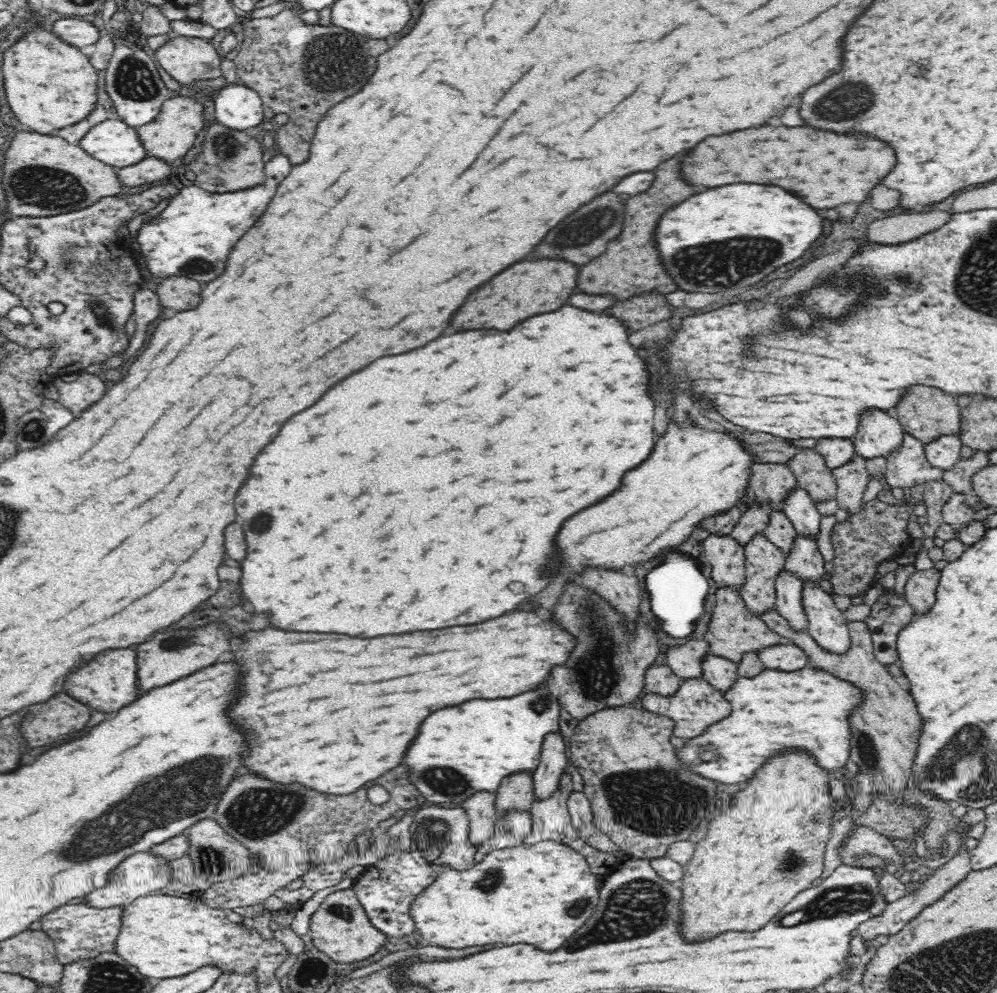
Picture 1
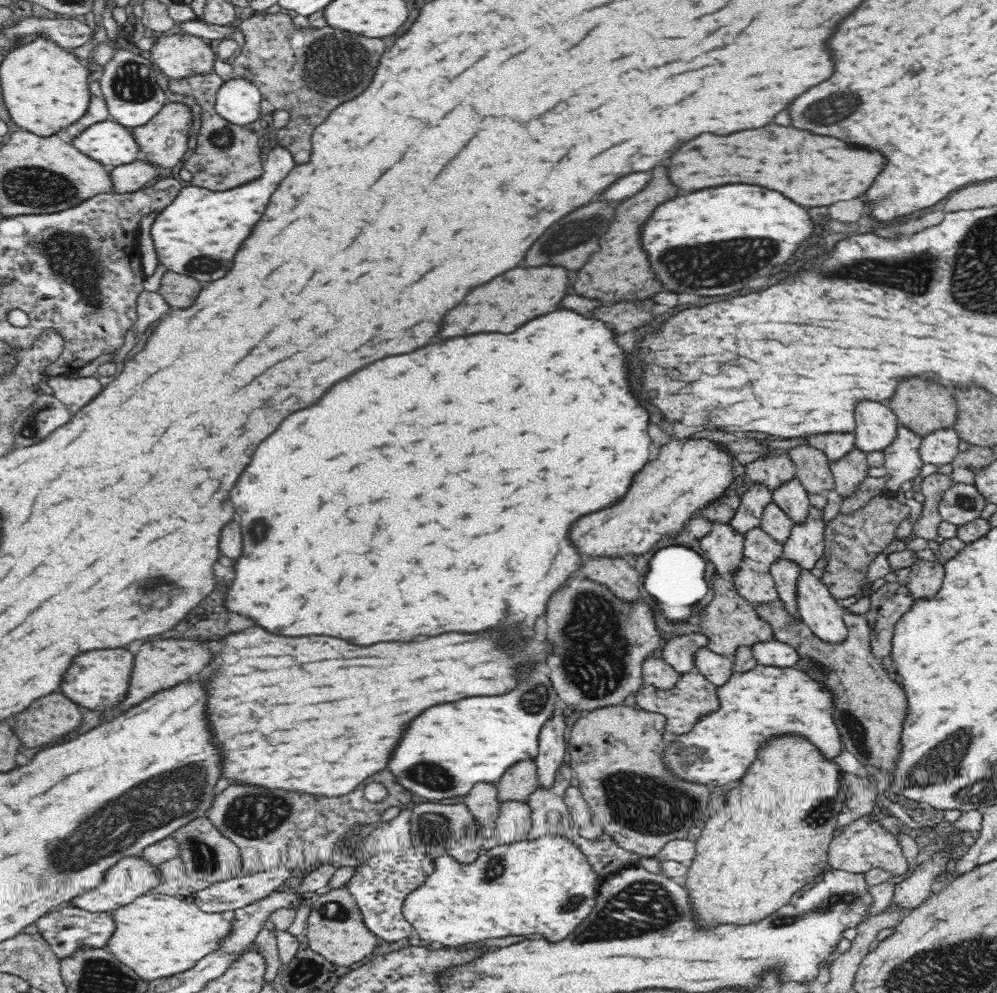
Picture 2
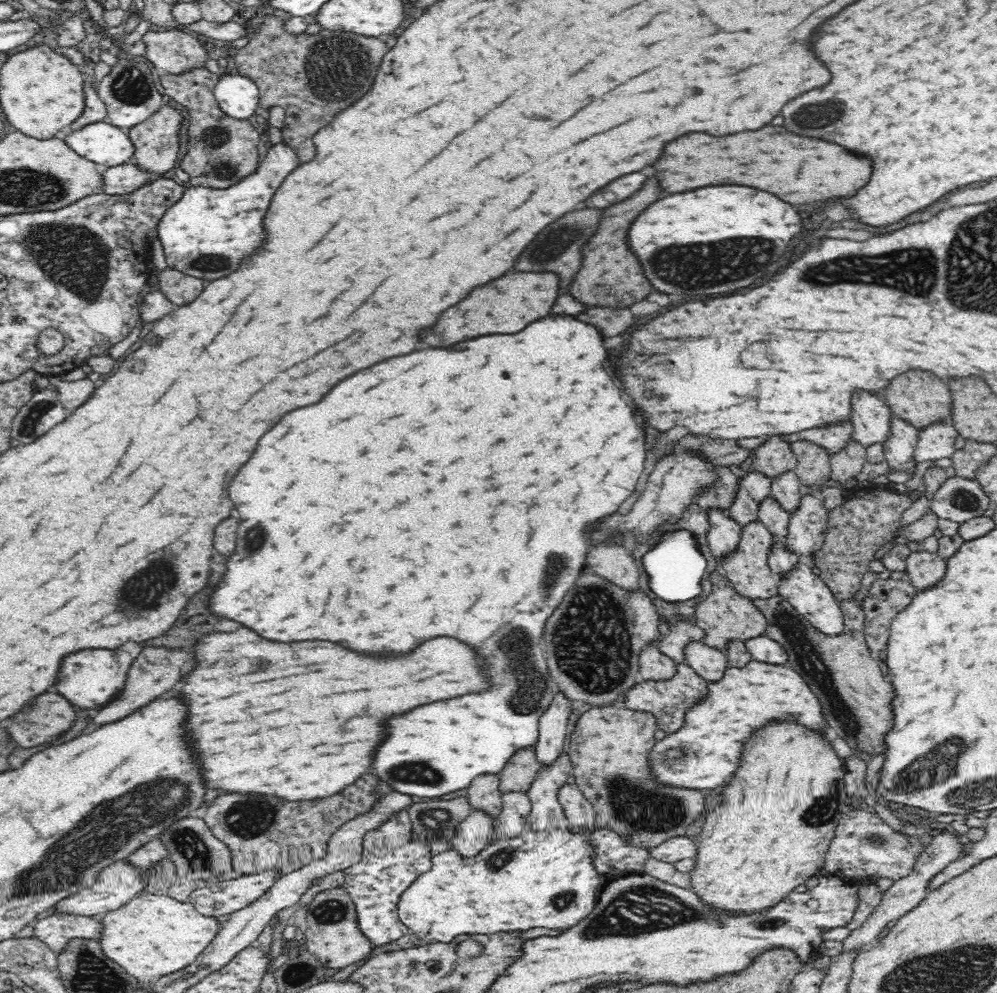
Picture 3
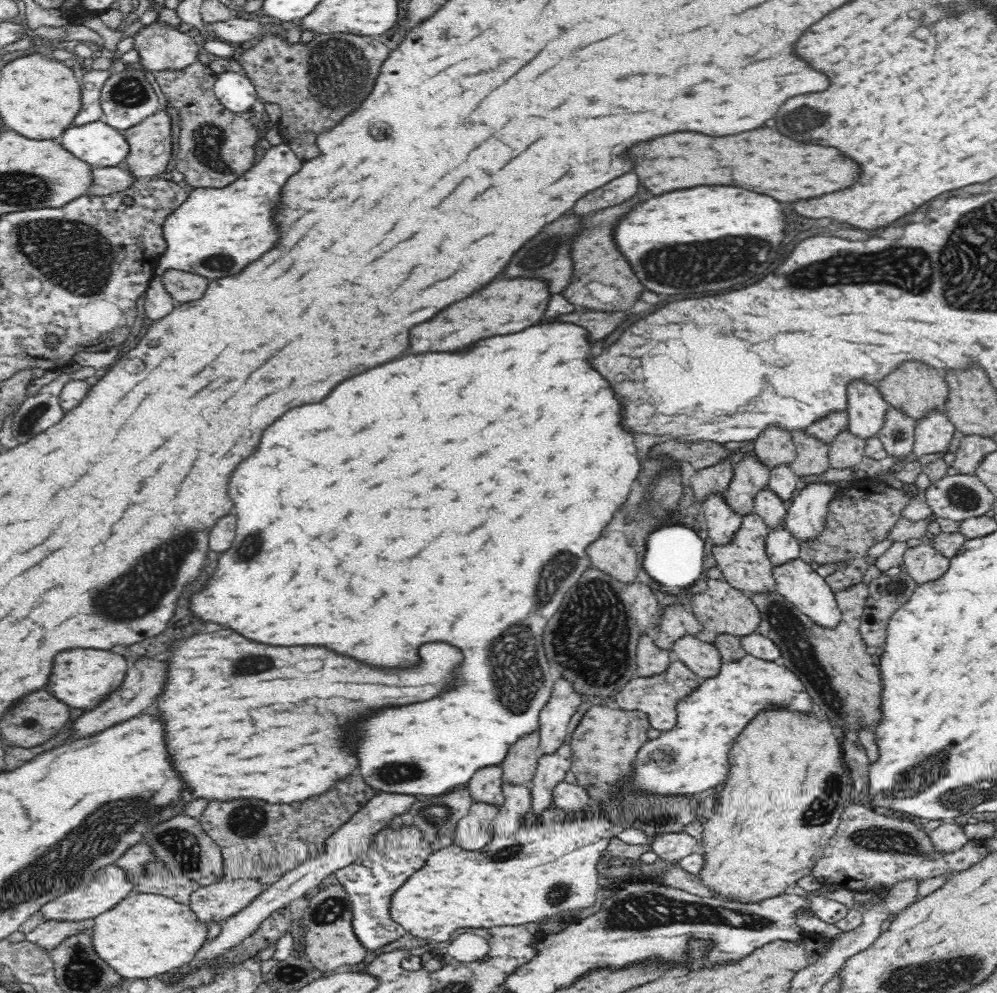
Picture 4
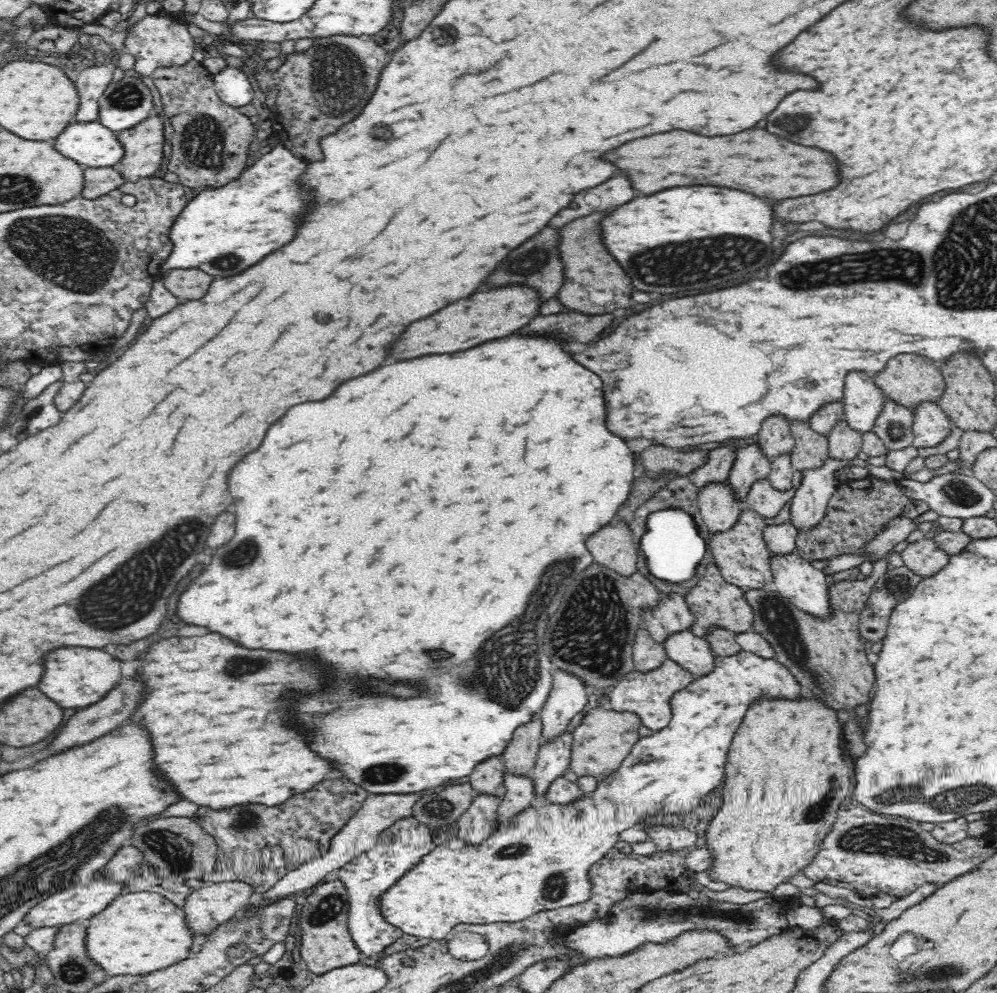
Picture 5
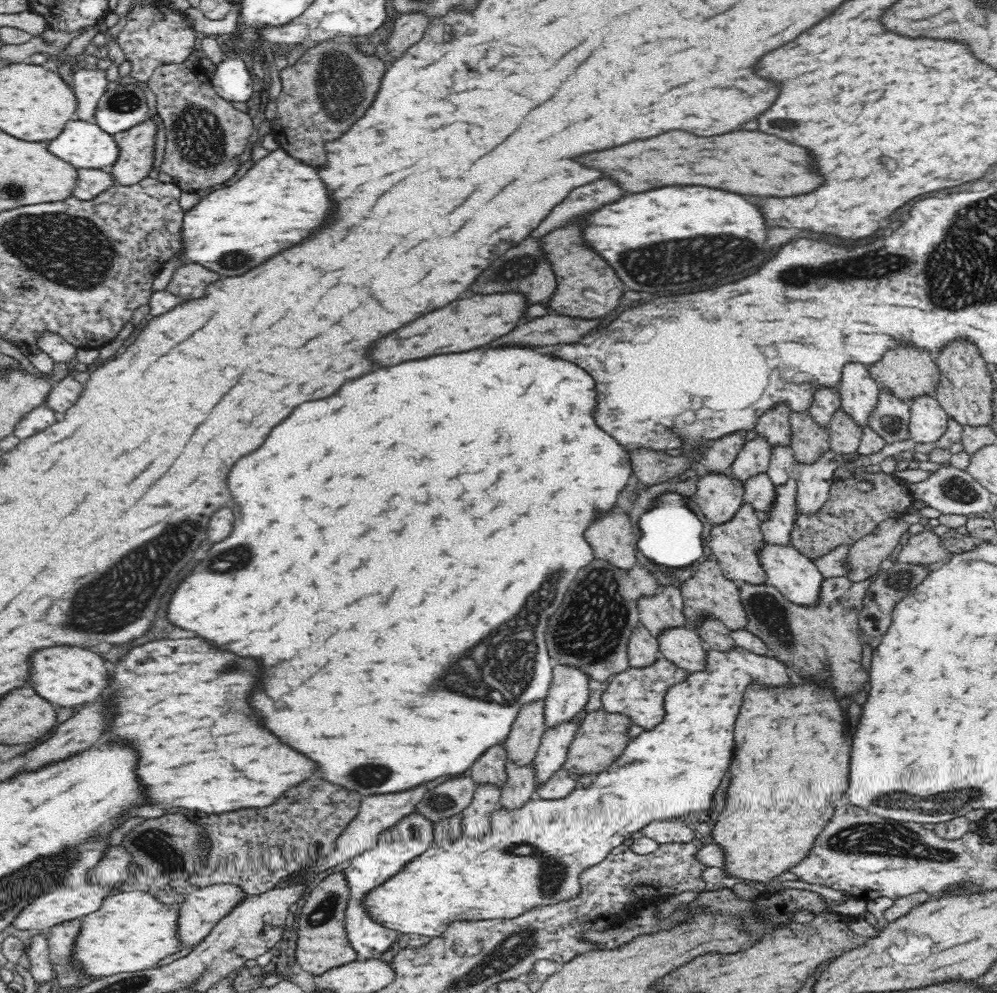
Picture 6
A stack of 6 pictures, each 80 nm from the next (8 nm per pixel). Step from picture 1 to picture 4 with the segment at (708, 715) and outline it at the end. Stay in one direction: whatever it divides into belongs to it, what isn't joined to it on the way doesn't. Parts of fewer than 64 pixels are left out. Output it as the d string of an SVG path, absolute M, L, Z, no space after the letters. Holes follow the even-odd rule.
M673 659L672 664L664 674L658 676L640 677L630 680L618 694L614 697L616 703L624 710L639 710L646 713L650 717L650 725L659 731L669 731L674 729L678 722L678 706L690 694L694 694L703 682L690 667L686 667L684 663Z

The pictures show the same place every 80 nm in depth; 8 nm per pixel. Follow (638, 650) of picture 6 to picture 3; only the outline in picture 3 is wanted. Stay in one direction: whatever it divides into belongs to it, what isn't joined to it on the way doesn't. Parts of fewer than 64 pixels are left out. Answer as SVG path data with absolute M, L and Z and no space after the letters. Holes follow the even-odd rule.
M656 644L642 648L639 658L639 681L644 680L672 680L674 674L678 672L674 662L670 658L664 656Z

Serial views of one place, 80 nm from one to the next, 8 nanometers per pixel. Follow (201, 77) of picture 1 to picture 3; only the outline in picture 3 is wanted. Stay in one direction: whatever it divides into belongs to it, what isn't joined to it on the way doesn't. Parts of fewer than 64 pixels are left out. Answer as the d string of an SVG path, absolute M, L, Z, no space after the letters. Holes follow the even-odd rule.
M181 27L166 31L149 30L144 34L142 42L146 45L145 56L152 61L155 69L163 74L184 74L194 68L206 69L208 48L204 48L195 34L185 32Z

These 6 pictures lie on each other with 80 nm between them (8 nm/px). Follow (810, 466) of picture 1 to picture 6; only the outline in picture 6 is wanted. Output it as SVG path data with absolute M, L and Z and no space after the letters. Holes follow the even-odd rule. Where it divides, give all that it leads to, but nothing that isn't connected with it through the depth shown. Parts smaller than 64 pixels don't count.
M791 414L792 442L795 462L799 465L816 464L829 450L829 431L820 428L810 414Z

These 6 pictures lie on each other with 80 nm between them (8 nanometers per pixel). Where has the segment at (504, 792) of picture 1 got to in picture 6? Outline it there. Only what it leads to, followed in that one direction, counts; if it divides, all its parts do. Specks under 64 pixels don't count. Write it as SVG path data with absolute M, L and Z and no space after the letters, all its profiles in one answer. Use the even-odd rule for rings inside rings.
M543 700L534 705L526 705L514 722L504 744L507 760L514 766L524 768L533 764L546 730L543 712Z

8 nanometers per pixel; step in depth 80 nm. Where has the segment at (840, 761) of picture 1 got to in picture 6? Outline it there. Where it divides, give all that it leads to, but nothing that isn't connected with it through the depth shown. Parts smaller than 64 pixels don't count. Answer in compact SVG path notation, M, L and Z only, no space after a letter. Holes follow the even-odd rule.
M736 647L728 652L718 652L717 650L707 649L708 655L707 666L702 672L689 673L686 681L680 682L676 686L670 688L669 693L665 698L666 718L660 722L656 728L652 730L644 730L640 736L632 739L632 744L628 744L628 748L622 752L622 756L614 762L613 766L609 766L608 770L596 776L593 776L593 782L588 787L578 786L574 792L570 792L570 796L560 800L538 799L531 800L518 808L518 810L504 810L499 808L493 814L492 828L484 838L466 838L462 833L458 838L446 838L440 842L432 842L432 846L425 853L420 854L416 861L413 861L401 874L396 874L386 885L380 886L377 890L367 898L367 907L373 919L378 921L380 925L386 926L390 930L396 930L403 934L418 934L420 936L429 936L431 939L442 937L449 927L456 921L482 921L482 920L512 920L512 918L521 917L522 914L529 913L530 910L536 909L538 906L554 906L558 903L566 903L574 901L581 897L583 889L581 885L581 875L590 868L603 862L608 853L617 846L621 846L623 842L640 833L643 826L648 823L664 821L667 819L678 819L689 812L700 812L704 810L704 806L710 806L713 801L713 794L722 782L722 776L728 770L730 758L732 758L732 734L734 734L734 726L736 726L736 718L740 714L740 708L744 704L744 694L750 686L762 686L762 688L790 688L792 678L786 672L788 668L778 662L776 658L764 658L764 656L754 654L744 648Z

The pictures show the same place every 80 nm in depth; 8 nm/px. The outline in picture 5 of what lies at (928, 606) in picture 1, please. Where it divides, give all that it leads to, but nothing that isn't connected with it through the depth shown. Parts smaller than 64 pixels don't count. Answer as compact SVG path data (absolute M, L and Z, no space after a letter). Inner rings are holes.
M927 538L909 543L901 557L905 566L922 579L938 574L950 560L933 539Z

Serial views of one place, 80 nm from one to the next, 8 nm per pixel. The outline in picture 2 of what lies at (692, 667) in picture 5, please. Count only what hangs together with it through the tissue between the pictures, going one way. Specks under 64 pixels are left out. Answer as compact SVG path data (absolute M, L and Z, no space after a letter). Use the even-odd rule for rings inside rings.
M707 647L701 648L694 654L696 668L715 687L724 686L735 672L732 658L716 654Z

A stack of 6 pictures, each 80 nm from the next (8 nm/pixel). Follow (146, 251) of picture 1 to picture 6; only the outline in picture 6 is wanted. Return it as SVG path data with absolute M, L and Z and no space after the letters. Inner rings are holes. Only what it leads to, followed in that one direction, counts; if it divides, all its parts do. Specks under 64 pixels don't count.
M278 147L253 164L240 180L228 184L222 190L214 190L204 198L200 197L192 208L184 211L183 223L179 230L182 252L177 255L175 263L204 266L206 270L212 270L220 276L240 276L252 270L254 266L262 264L276 252L284 250L286 246L292 246L294 242L306 238L306 234L310 234L310 230L324 220L326 210L328 210L326 190L322 182L318 182L314 168L310 168L310 165ZM314 180L316 180L316 196L308 196Z

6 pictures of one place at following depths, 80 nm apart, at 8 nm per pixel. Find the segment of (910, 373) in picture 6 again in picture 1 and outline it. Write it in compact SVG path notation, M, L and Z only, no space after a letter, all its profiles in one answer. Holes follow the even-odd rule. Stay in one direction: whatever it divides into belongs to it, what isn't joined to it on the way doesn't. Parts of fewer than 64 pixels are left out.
M918 386L918 390L914 390L914 394L903 397L903 402L898 408L895 408L893 414L905 432L918 442L922 442L924 447L942 436L960 437L961 408L956 403L956 398L942 394L940 390L930 390L930 388Z

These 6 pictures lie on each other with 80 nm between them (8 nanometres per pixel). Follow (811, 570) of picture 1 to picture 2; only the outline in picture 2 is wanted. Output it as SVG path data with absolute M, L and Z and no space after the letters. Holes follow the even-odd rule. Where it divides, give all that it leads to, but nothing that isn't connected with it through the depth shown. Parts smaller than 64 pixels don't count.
M812 506L808 523L792 528L783 545L783 558L796 564L801 570L814 570L816 562L824 557L825 526L823 512Z

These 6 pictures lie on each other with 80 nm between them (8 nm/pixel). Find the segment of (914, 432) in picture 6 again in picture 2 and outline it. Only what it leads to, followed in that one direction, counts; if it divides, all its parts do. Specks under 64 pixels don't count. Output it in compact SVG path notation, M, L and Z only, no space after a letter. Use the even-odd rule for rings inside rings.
M955 429L938 430L922 438L920 453L925 463L944 466L950 464L958 456L960 435Z

